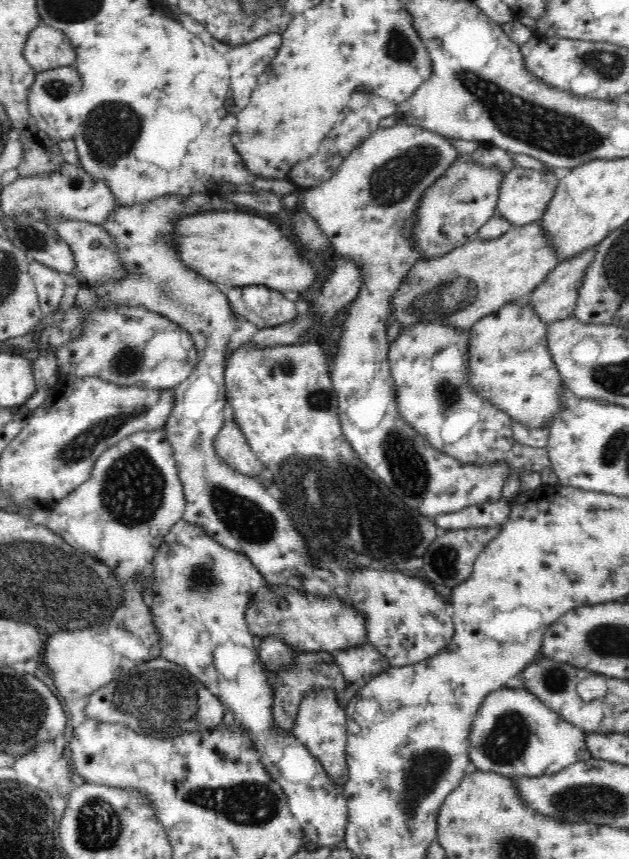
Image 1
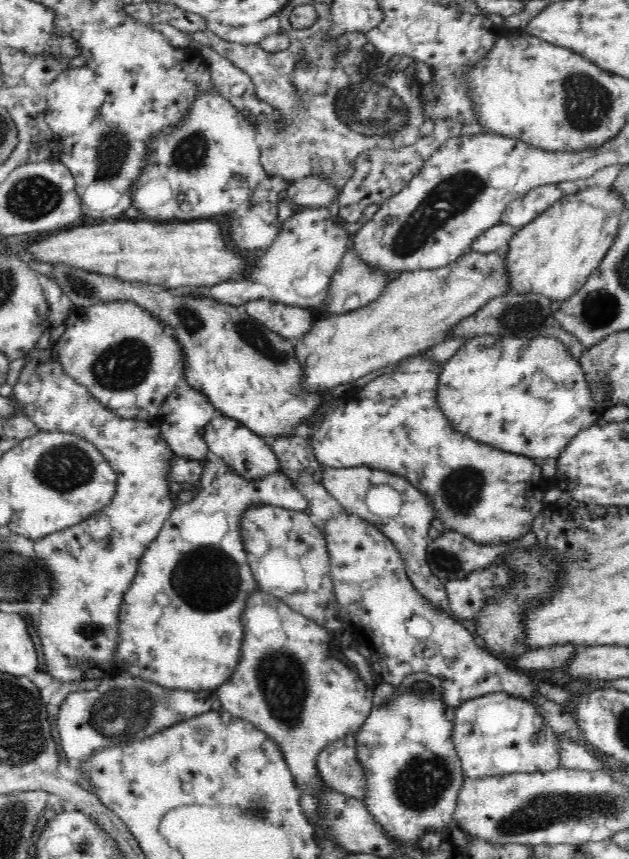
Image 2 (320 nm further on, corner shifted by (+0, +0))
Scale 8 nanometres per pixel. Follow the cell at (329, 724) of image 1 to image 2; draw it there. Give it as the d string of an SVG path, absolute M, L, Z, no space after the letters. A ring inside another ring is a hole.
M350 734L322 748L316 756L321 780L336 792L362 800L366 796L366 773L356 757L355 736Z

